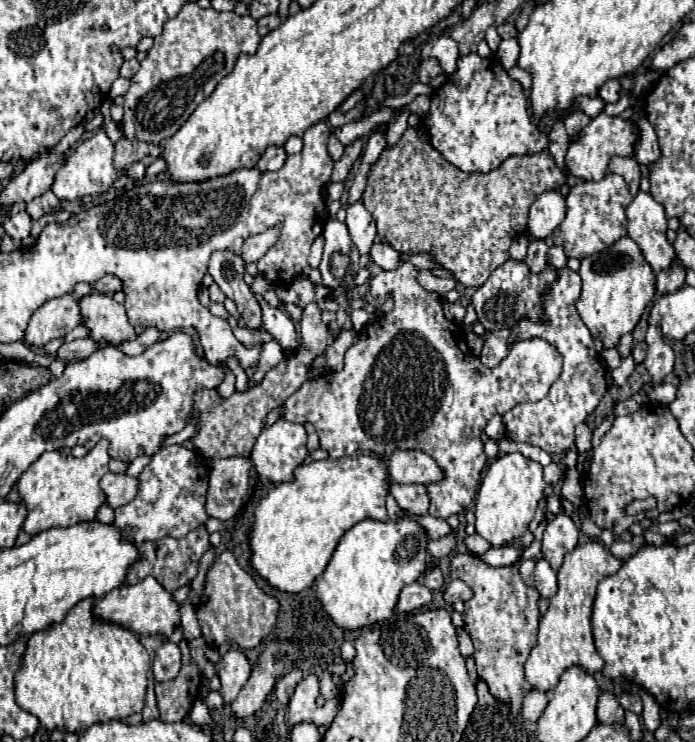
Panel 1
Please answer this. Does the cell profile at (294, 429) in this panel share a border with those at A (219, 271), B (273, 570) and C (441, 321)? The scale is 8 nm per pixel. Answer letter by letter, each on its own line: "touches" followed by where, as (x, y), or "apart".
A: apart
B: touches (293, 476)
C: touches (291, 421)

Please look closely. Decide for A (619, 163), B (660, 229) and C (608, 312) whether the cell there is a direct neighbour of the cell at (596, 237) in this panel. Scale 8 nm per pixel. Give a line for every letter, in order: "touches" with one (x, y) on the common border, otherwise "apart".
A: touches (624, 180)
B: touches (626, 215)
C: touches (605, 248)

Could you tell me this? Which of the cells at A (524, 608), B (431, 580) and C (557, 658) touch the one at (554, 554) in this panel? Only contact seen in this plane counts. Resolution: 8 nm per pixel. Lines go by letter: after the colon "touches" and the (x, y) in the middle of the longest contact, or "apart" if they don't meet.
A: apart
B: apart
C: touches (566, 553)

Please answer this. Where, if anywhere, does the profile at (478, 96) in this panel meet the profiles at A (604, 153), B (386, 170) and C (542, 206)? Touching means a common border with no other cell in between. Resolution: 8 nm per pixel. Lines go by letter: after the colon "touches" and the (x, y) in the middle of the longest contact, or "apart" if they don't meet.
A: apart
B: touches (480, 172)
C: apart

